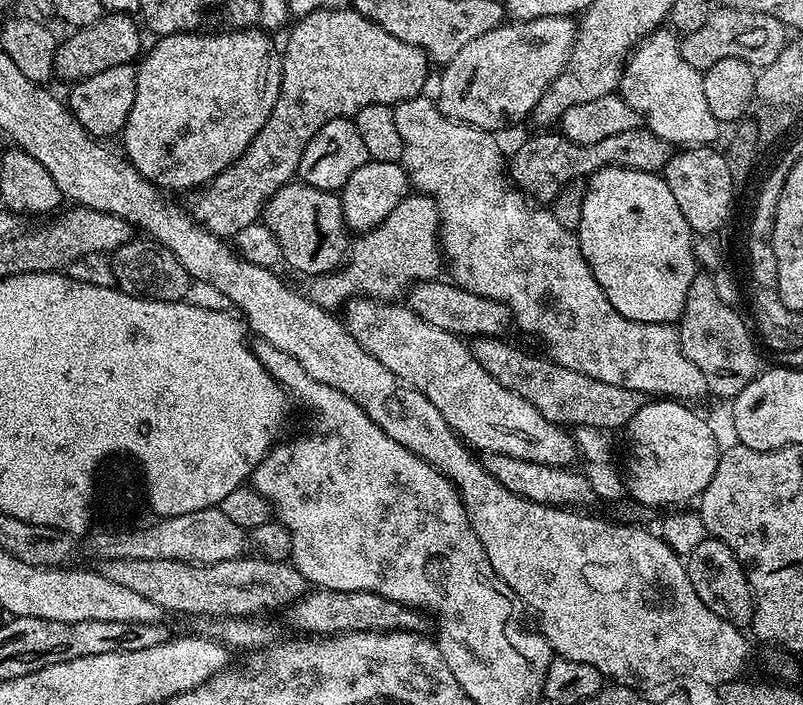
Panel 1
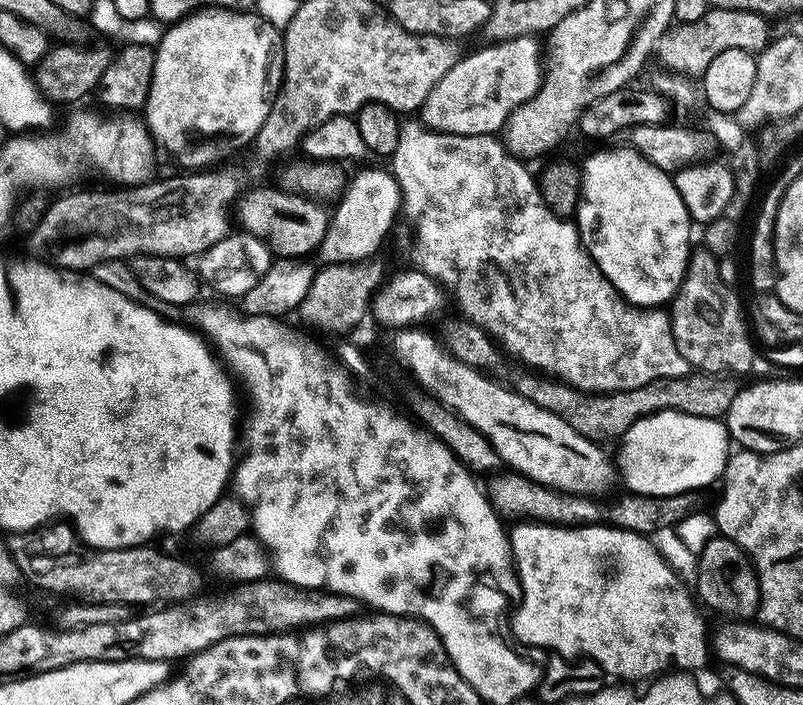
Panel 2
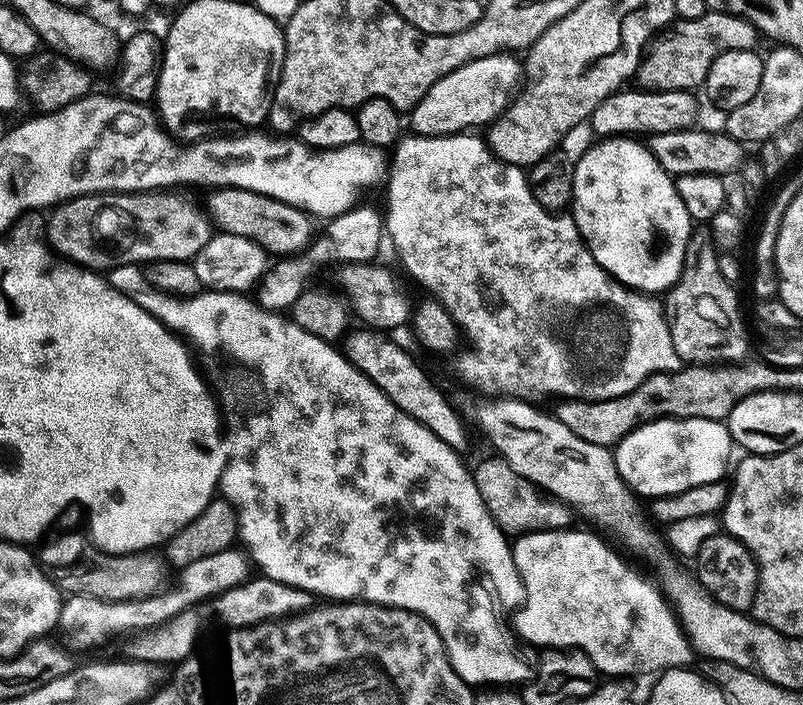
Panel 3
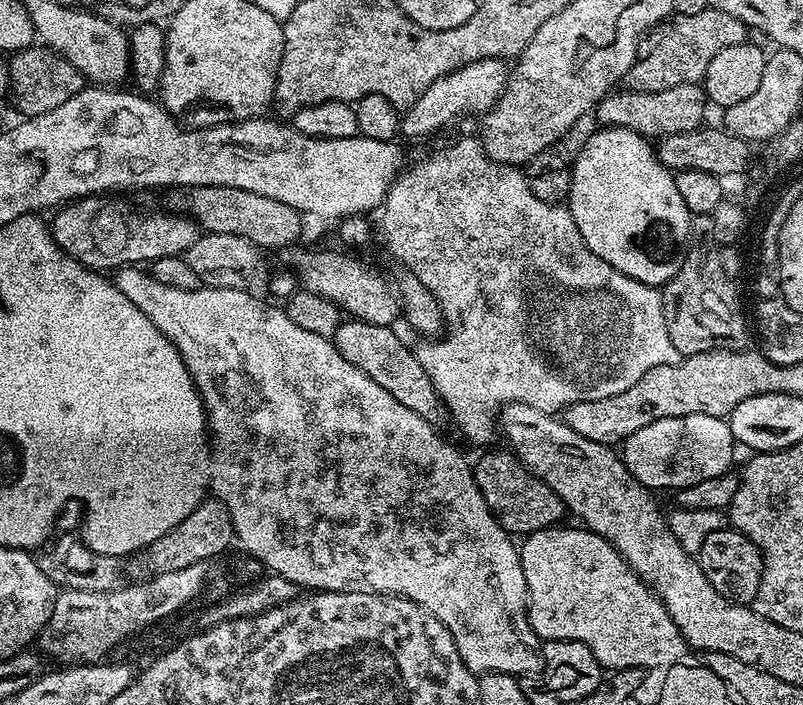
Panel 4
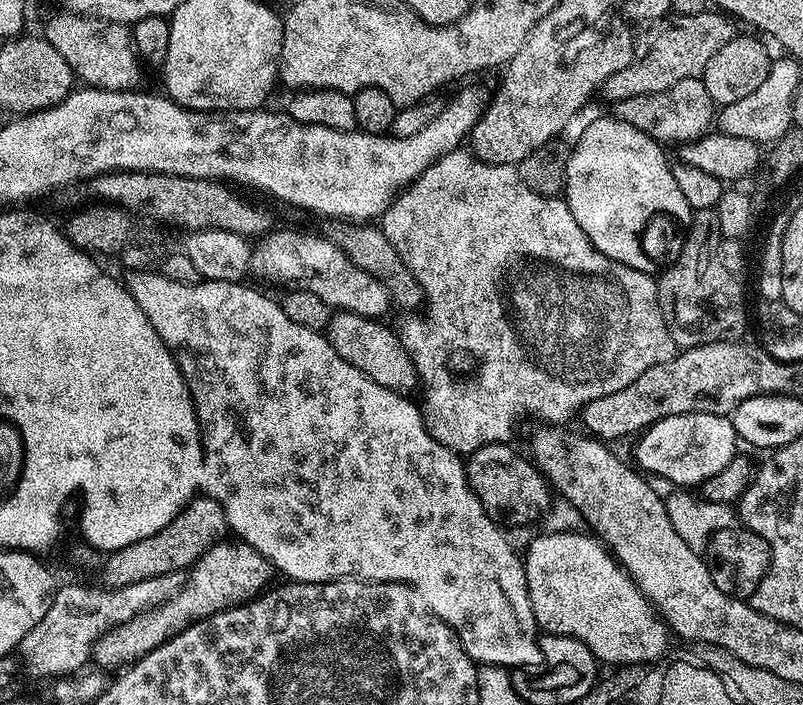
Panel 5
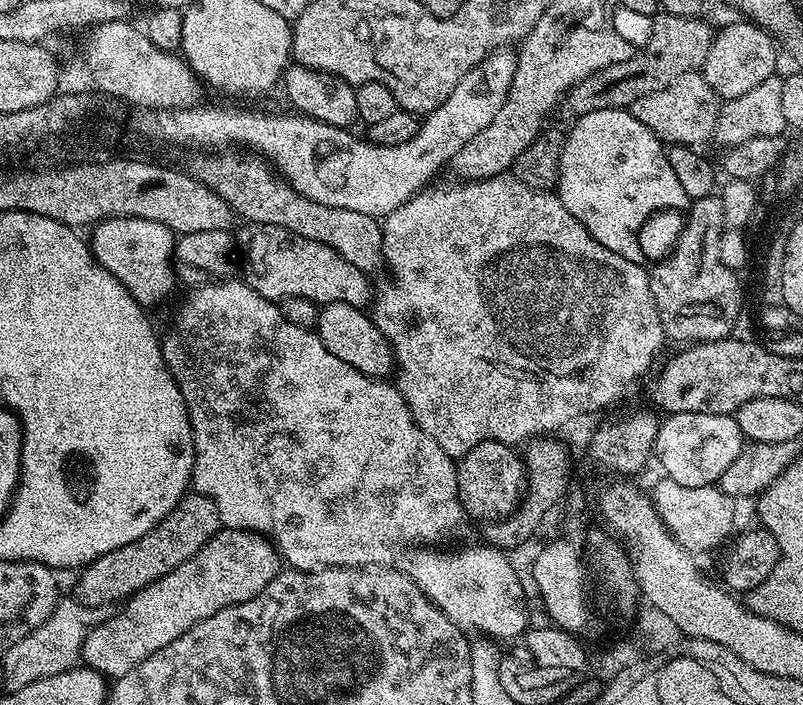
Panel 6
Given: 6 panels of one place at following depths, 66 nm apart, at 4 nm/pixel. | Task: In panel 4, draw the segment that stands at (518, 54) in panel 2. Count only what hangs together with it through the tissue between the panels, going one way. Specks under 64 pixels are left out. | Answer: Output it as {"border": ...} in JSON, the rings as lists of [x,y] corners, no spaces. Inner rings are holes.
{"border":[[[500,58],[479,60],[431,84],[422,94],[422,98],[418,98],[409,108],[403,109],[400,117],[400,136],[432,136],[439,128],[454,123],[463,112],[489,112],[498,103],[508,85],[510,72],[507,67],[504,69],[504,64],[505,61]]]}

